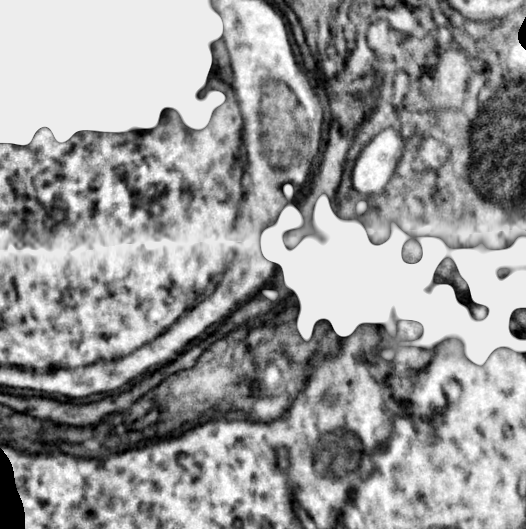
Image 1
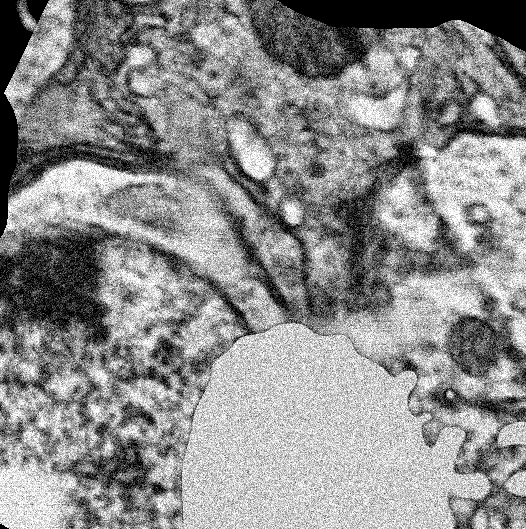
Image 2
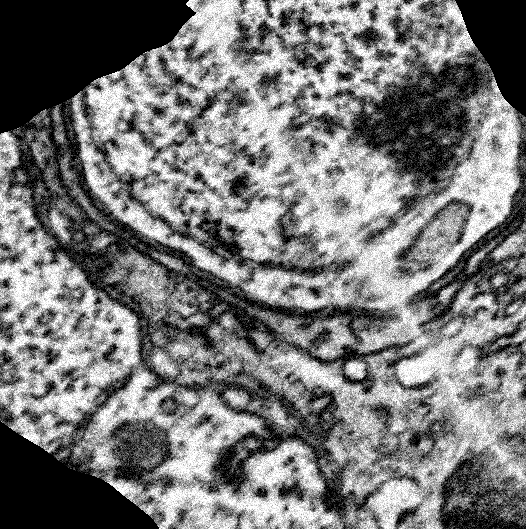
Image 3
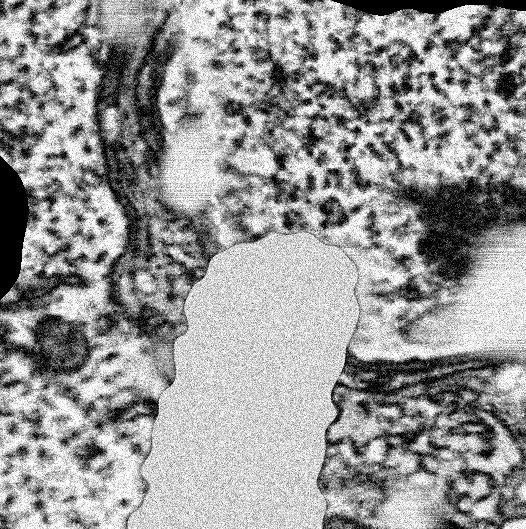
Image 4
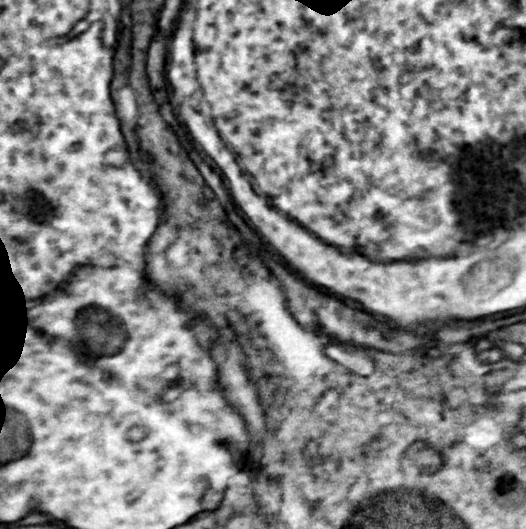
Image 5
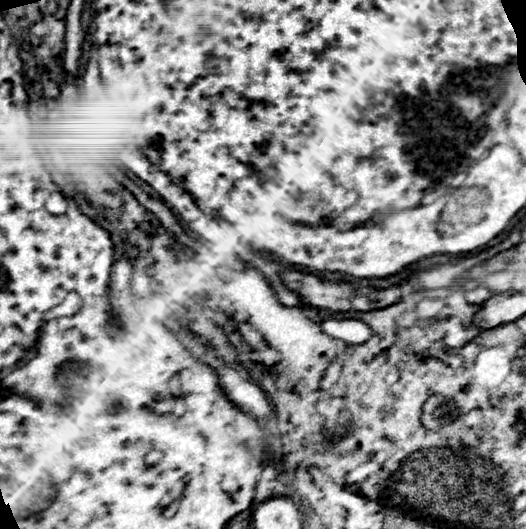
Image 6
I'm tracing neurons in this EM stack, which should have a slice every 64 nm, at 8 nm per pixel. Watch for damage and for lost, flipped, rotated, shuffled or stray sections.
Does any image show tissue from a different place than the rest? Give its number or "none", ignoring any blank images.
none

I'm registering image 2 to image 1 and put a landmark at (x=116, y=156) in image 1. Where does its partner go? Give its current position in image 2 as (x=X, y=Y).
(x=112, y=369)

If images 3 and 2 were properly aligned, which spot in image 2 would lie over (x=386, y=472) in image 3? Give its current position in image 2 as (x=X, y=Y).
(x=355, y=130)

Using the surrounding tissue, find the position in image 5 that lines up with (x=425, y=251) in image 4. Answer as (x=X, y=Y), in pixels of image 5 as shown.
(x=456, y=212)

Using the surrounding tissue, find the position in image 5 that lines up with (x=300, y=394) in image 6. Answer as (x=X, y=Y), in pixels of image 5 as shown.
(x=291, y=410)

